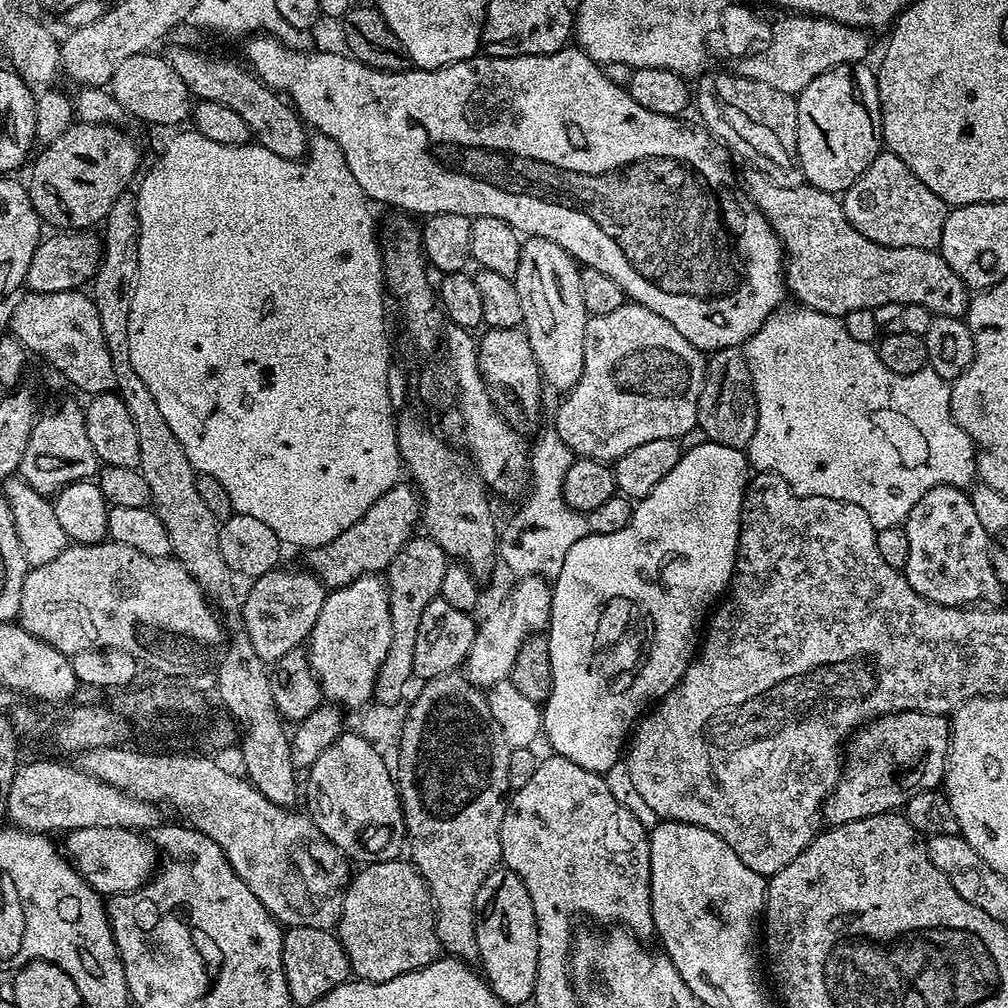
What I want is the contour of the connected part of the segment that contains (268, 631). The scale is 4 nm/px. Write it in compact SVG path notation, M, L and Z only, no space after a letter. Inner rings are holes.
M284 566L262 574L252 585L250 594L246 594L242 619L244 629L254 646L254 654L266 662L275 662L282 654L300 648L314 630L318 614L322 614L322 602L328 597L329 589L323 582L307 570L287 572Z

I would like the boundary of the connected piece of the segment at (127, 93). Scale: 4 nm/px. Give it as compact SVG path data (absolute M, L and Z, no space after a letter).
M151 51L139 52L126 58L114 70L110 91L116 101L123 106L129 117L137 116L148 124L161 124L168 128L171 124L180 124L189 119L194 97L188 91L186 82L178 78L171 63L160 56L152 56Z

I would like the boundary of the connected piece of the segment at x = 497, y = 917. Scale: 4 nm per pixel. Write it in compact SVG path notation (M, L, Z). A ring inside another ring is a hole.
M497 866L478 890L476 911L478 964L484 979L504 1005L527 1005L538 978L538 926L534 918L534 902L530 902L522 878L508 868Z

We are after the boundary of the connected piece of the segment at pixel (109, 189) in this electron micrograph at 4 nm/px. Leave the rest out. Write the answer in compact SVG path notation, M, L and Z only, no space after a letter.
M76 122L35 153L26 187L34 210L49 229L95 229L106 220L119 196L133 187L141 171L140 148L135 138L122 129L114 124Z

